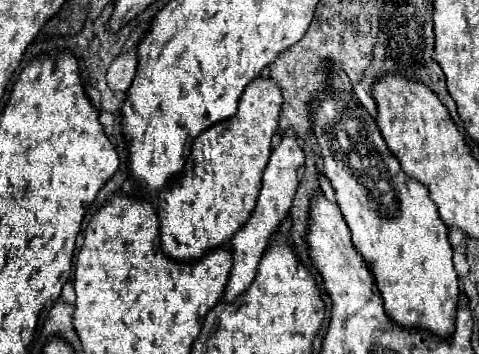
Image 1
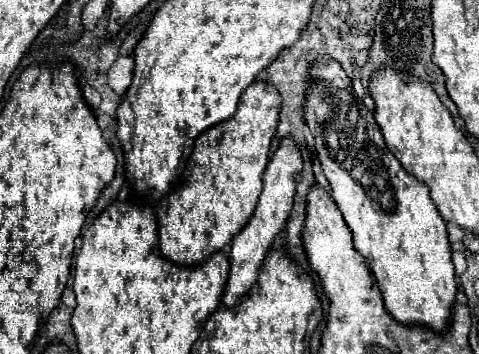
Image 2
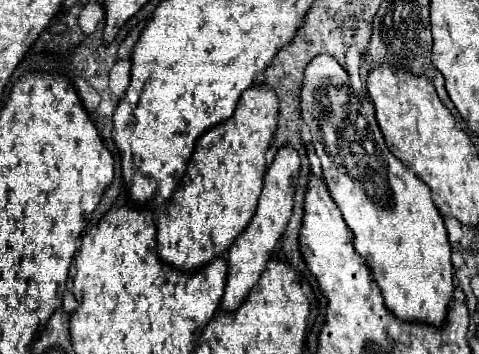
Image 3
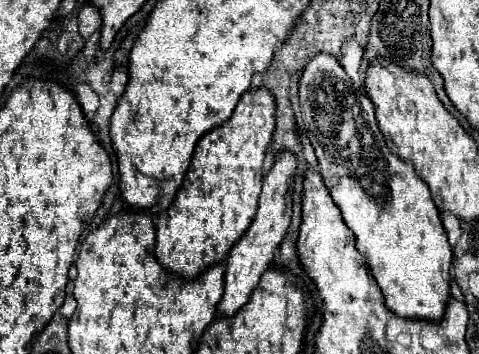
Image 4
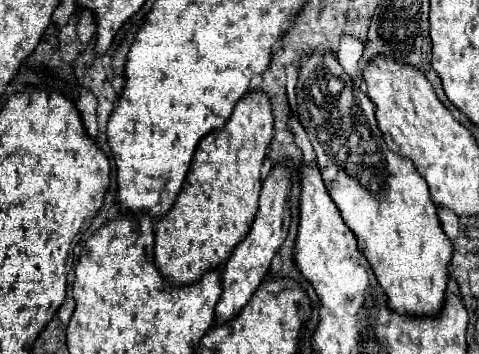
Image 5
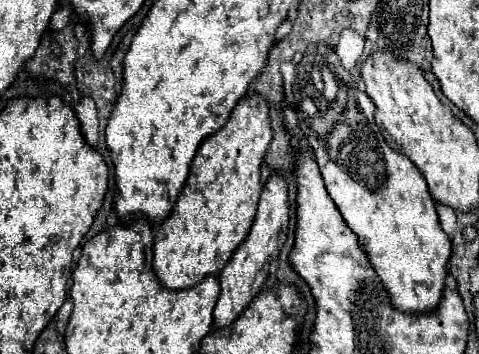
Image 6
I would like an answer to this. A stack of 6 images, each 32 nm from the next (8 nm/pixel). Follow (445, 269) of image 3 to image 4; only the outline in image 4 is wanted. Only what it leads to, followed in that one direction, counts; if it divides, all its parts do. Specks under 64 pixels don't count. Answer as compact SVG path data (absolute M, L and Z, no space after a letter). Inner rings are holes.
M316 54L302 68L298 82L300 98L300 122L308 130L310 142L316 150L320 174L324 184L342 212L346 226L356 236L356 248L366 258L378 286L384 292L386 304L392 312L404 318L420 320L440 320L444 314L444 304L450 296L450 266L452 266L452 246L442 228L440 212L430 198L428 184L418 178L414 166L408 160L392 154L384 142L384 136L374 118L372 100L352 88L350 76L344 72L340 62L332 54Z

